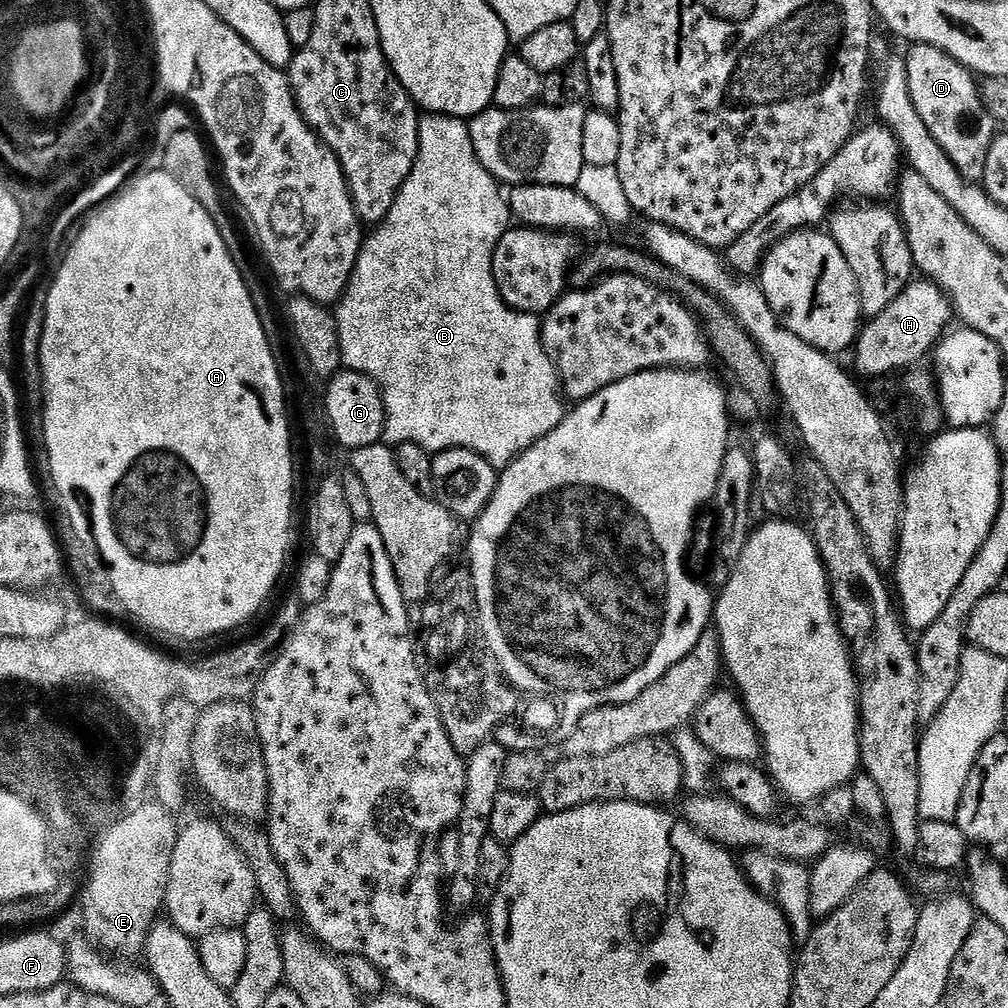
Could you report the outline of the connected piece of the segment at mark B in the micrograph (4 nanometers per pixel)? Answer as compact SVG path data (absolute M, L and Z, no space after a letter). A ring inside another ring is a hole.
M425 115L420 122L420 149L414 162L414 170L396 195L394 206L390 206L390 214L386 214L382 223L371 229L370 235L360 245L358 262L354 266L350 282L334 308L343 367L349 372L360 372L363 376L369 376L374 383L380 385L380 393L384 395L383 443L389 446L413 444L422 446L433 454L451 448L465 448L483 456L484 461L497 470L507 468L527 448L550 434L564 421L566 415L566 400L562 395L560 376L540 340L541 321L531 312L519 312L509 308L494 282L492 255L502 234L510 227L508 201L505 193L500 191L501 185L478 162L468 133L468 124L454 116Z

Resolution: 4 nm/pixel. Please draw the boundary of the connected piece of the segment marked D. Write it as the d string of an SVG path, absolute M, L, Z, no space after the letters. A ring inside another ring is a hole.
M914 44L907 49L908 89L914 110L922 114L926 130L934 134L938 146L948 156L952 167L968 182L983 177L986 154L998 135L998 125L984 108L984 97L977 77L950 54L929 44Z

